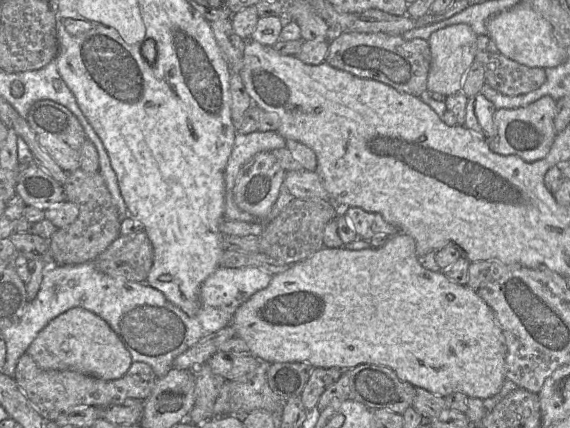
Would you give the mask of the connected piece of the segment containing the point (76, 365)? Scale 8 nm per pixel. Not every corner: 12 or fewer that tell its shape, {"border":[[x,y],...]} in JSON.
{"border":[[82,307],[52,319],[26,353],[42,369],[102,380],[132,364],[109,324]]}

